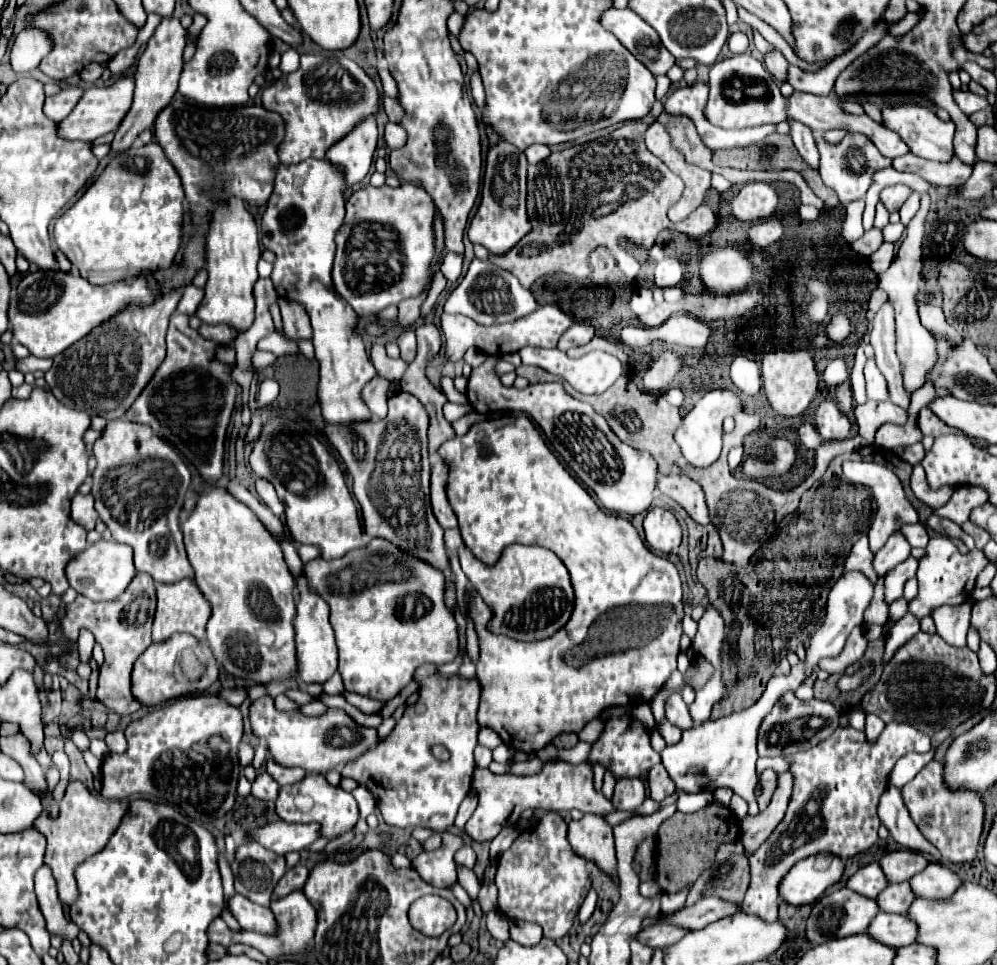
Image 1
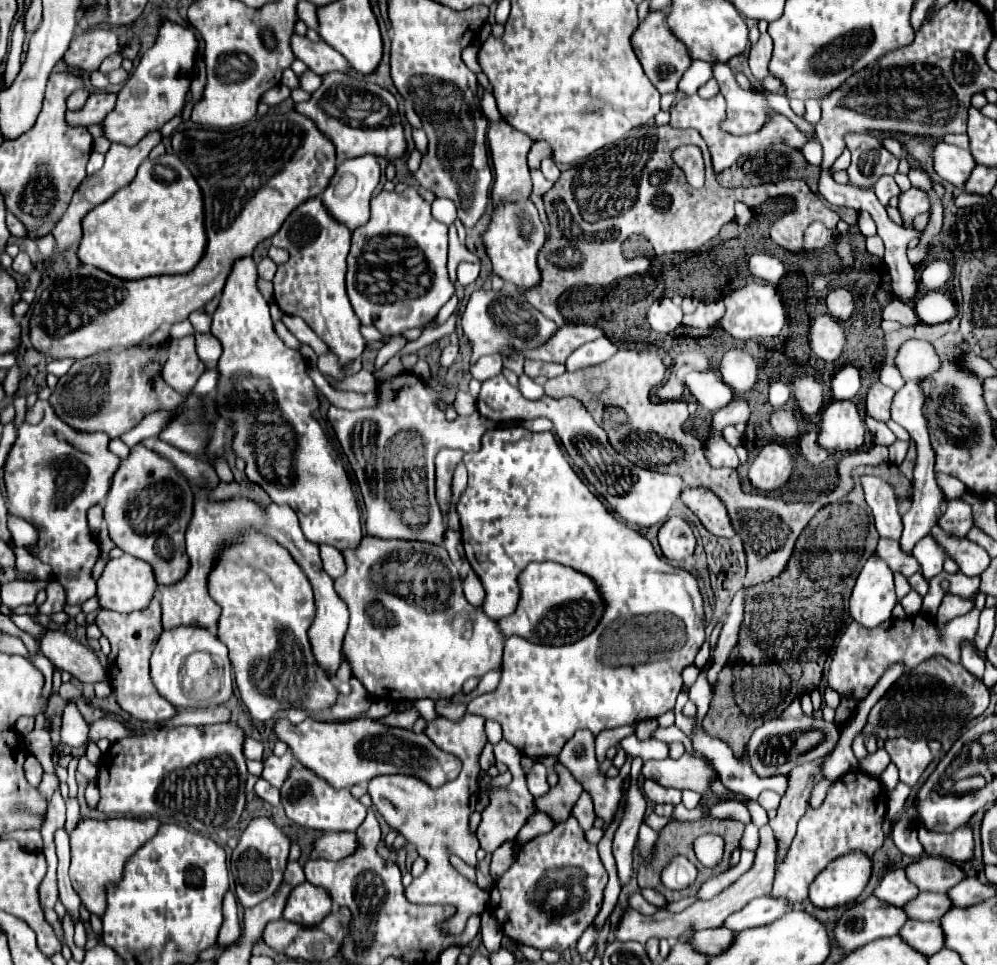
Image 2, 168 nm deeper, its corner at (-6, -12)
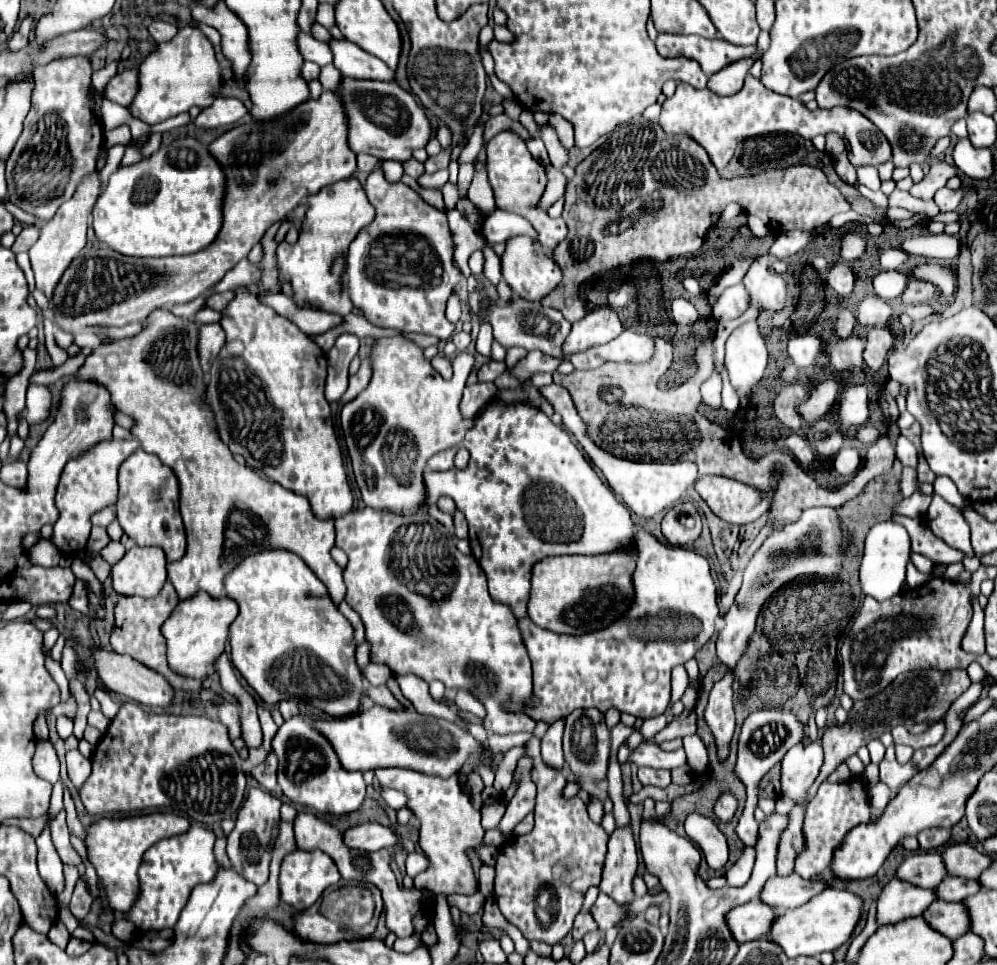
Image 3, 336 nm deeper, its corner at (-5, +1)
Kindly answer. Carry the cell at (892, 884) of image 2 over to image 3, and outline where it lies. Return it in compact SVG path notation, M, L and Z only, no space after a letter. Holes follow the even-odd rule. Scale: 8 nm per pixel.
M912 854L896 870L896 878L920 888L934 888L946 876L940 854Z

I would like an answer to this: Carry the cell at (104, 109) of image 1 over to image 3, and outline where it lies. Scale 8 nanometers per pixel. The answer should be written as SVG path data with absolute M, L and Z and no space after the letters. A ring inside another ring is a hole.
M186 24L184 28L178 30L178 34L170 42L158 44L156 50L144 58L144 62L138 68L138 92L132 100L132 104L128 106L128 110L134 118L146 122L148 126L154 126L154 124L164 122L166 118L172 118L180 112L188 112L190 106L200 106L200 108L210 106L214 102L212 92L216 88L220 88L220 68L214 58L214 48L196 26Z

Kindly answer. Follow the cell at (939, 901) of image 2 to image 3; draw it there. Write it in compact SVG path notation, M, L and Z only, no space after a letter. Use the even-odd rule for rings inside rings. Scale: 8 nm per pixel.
M946 876L944 882L940 882L934 892L938 900L944 902L960 902L966 896L972 896L980 890L980 884L976 880L964 880L964 878L956 878L956 876Z

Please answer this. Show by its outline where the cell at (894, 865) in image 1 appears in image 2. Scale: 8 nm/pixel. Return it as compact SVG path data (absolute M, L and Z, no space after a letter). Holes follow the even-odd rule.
M923 855L919 861L915 861L907 867L907 877L921 891L945 893L951 887L955 887L961 879L967 879L967 873L949 859Z

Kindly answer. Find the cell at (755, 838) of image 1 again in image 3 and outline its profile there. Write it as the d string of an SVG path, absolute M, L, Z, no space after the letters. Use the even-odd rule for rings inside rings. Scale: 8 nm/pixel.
M600 892L596 904L592 906L592 916L602 932L608 928L614 928L622 924L626 918L630 918L630 904L618 904L612 898L608 898L604 892Z

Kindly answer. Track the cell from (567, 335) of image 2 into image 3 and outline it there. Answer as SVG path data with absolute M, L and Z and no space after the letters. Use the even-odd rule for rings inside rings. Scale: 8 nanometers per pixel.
M600 306L590 310L582 320L572 324L568 338L562 344L562 352L568 356L576 350L584 350L594 344L604 344L616 338L622 332L622 324L614 310L608 306Z

